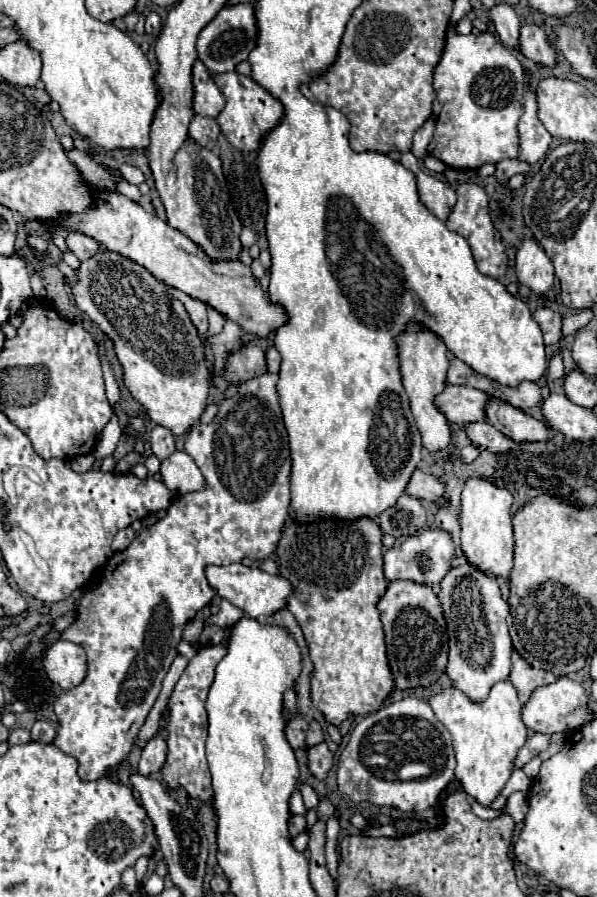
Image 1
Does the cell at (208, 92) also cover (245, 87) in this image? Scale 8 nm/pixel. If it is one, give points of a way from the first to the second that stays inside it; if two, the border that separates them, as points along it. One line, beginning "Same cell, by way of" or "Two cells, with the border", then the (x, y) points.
Two cells, with the border (213, 75), (215, 84), (221, 89), (226, 100), (225, 107), (216, 118)

